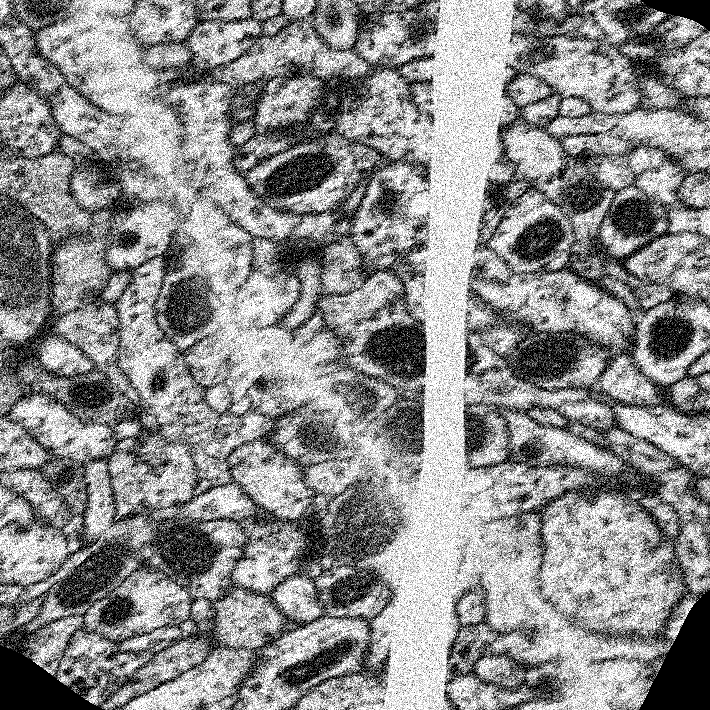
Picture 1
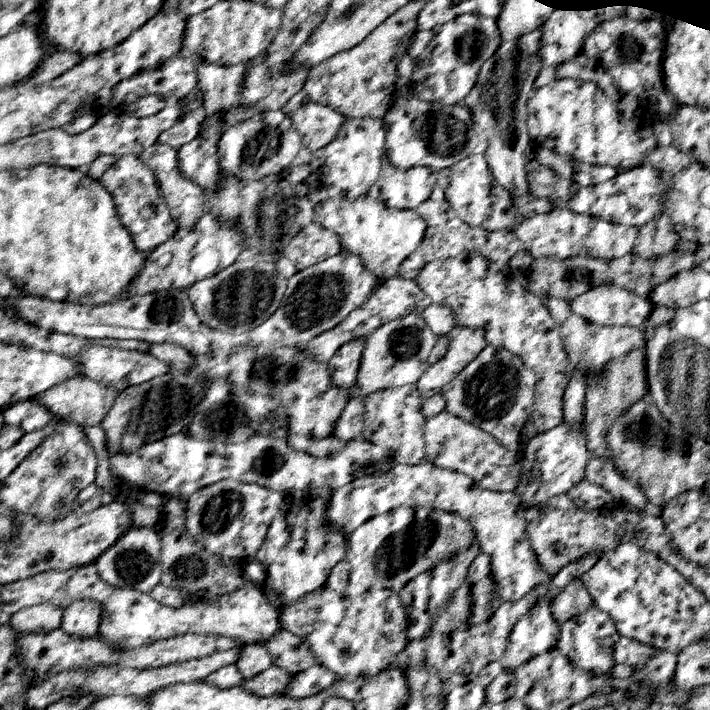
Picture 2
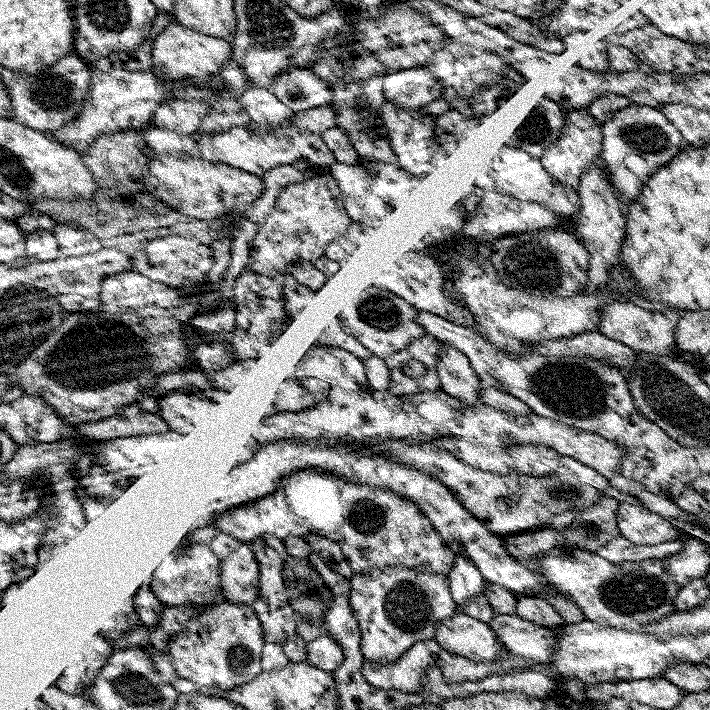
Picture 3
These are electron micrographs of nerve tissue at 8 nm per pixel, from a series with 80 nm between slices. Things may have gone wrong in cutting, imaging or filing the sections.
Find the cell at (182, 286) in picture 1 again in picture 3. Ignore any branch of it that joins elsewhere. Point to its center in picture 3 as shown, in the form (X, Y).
(263, 326)

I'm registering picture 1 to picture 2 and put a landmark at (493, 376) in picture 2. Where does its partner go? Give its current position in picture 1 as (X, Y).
(183, 323)

